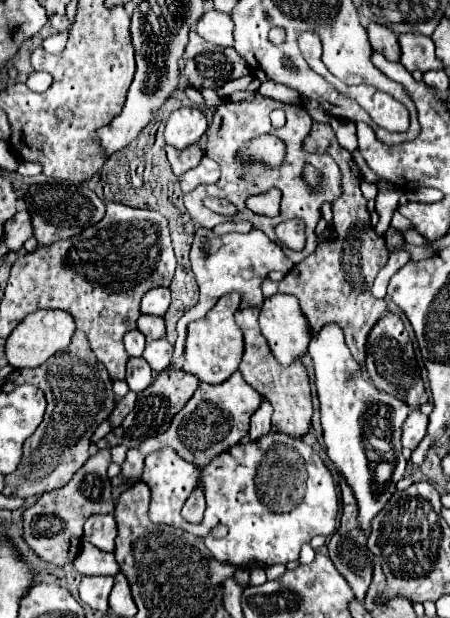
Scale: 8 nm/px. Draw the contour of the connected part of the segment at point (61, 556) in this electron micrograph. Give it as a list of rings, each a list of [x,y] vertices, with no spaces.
[[[100,449],[96,455],[92,455],[82,469],[74,473],[74,477],[60,489],[54,489],[50,493],[44,493],[32,507],[28,507],[22,513],[24,531],[22,537],[26,545],[34,551],[36,557],[40,557],[44,563],[52,563],[58,567],[64,567],[66,563],[72,563],[78,555],[80,543],[82,543],[82,525],[90,515],[96,513],[110,513],[114,511],[114,501],[110,495],[112,483],[106,473],[110,465],[110,451]]]

